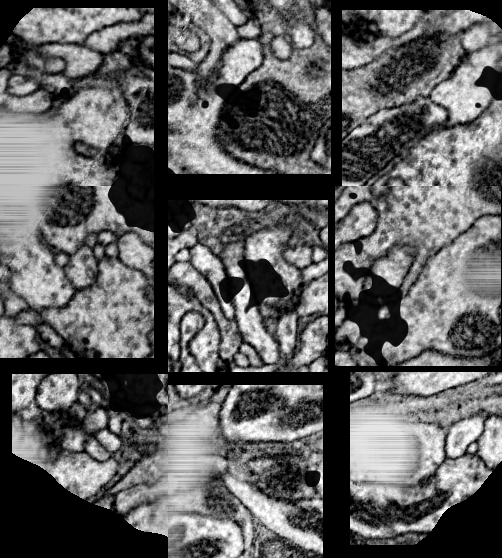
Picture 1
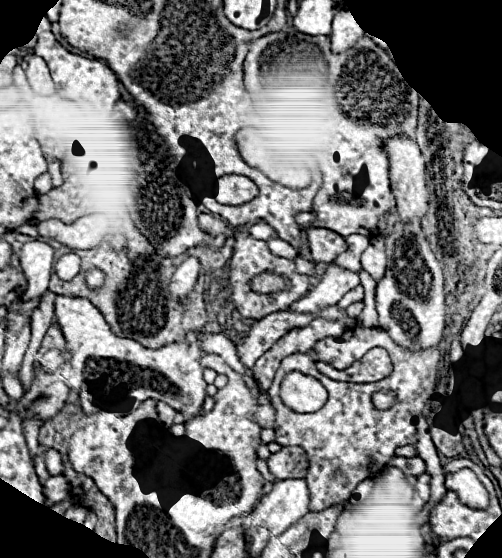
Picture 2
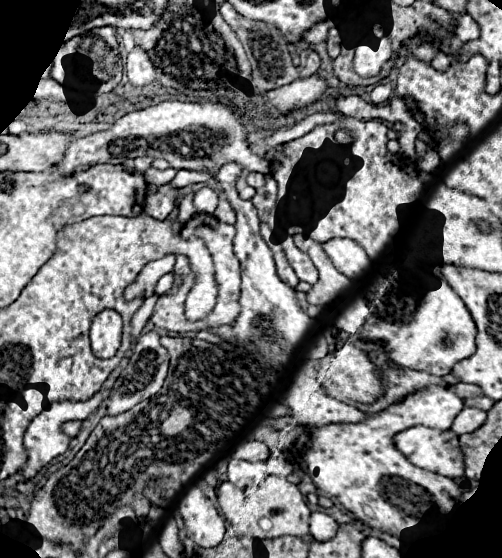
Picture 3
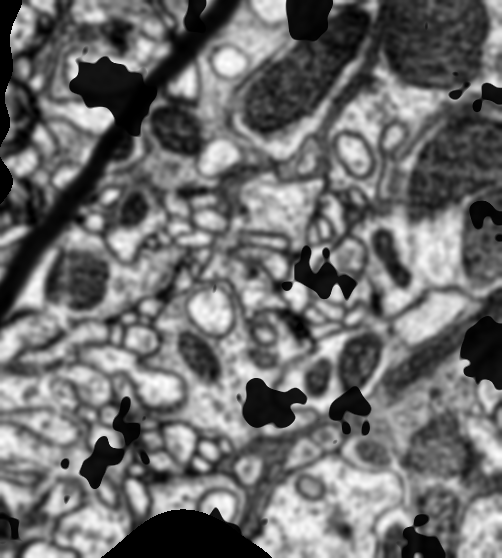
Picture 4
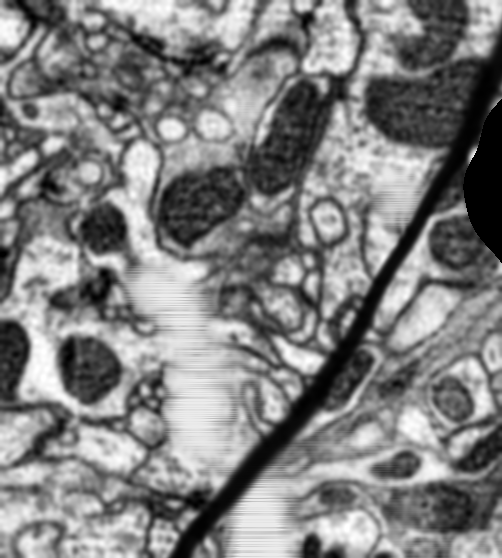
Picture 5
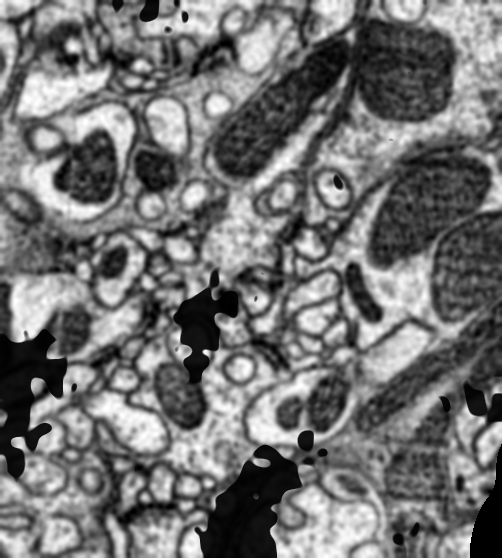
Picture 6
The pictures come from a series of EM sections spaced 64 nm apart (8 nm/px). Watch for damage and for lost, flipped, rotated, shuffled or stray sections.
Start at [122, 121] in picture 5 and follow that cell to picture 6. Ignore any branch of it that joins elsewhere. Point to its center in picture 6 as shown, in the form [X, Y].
[141, 66]

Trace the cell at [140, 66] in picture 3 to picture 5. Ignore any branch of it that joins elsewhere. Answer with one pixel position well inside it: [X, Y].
[413, 424]

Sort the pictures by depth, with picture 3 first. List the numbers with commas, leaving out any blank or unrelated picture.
3, 1, 5, 2, 4, 6

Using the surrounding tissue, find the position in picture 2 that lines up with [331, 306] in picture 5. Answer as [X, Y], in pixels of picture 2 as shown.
[300, 243]

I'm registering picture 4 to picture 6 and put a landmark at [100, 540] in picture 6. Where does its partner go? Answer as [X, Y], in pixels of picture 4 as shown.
[114, 500]

